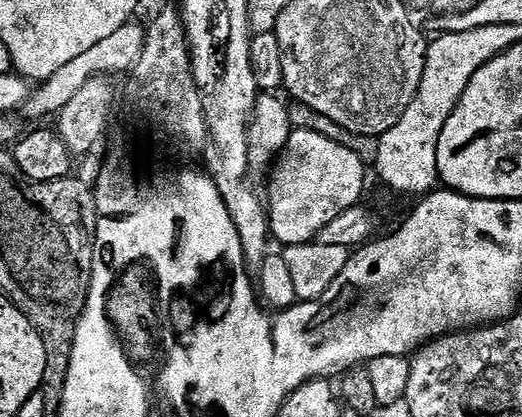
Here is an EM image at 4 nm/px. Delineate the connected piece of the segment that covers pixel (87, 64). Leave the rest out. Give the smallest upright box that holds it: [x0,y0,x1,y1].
[21,22,144,120]

